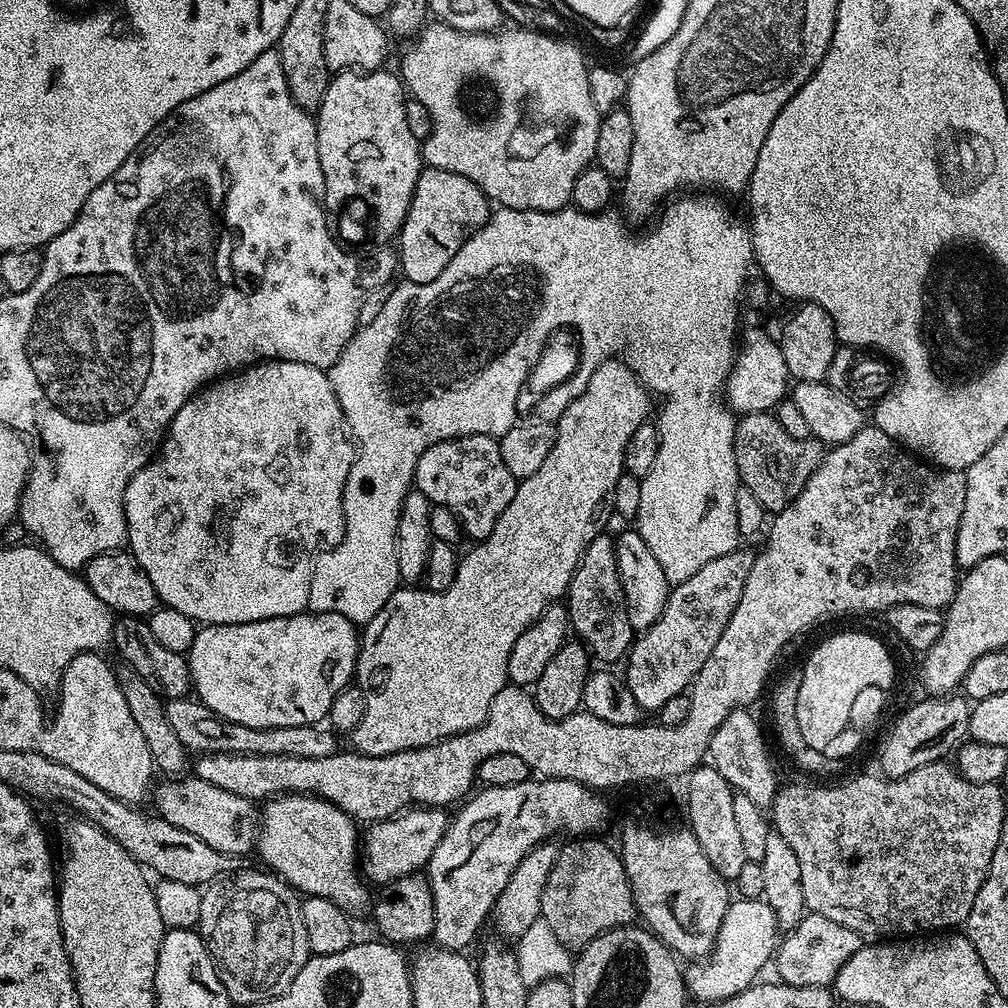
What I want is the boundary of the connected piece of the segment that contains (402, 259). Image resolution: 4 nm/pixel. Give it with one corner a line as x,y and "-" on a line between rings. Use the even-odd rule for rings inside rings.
421,167
410,210
398,237
398,268
409,284
434,282
458,254
458,250
488,221
490,201
484,192
462,174

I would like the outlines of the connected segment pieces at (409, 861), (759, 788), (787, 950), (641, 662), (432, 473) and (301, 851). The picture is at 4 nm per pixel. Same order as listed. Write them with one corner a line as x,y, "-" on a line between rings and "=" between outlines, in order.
413,806
400,813
399,816
391,816
388,820
377,820
371,825
368,833
362,836
362,872
373,885
387,886
392,881
419,873
427,869
428,860
434,854
434,846
442,842
442,834
448,829
450,816
444,808
430,808
427,806
=
747,709
732,711
715,731
709,748
711,765
730,782
736,792
742,792
759,808
769,809
779,791
780,782
776,778
776,770
768,756
766,742
757,720
=
805,914
791,931
779,941
774,957
779,983
790,986
822,986
829,987
835,981
838,970
858,954
862,946
859,932
846,926
838,926
838,922
830,922
830,918
822,918
822,914
=
737,546
730,554
706,562
698,574
669,591
660,620
633,639
626,657
626,683
641,708
660,709
695,680
714,646
718,646
718,638
722,638
722,630
726,630
726,622
730,622
738,606
738,598
742,598
742,586
746,586
746,578
750,578
753,559
751,551
748,553
744,546
=
486,434
456,436
453,440
443,440
427,448
418,458
414,488
433,505
446,506
460,520
465,533
479,542
494,530
494,522
502,518
502,510
510,506
518,481
510,474
506,462
502,462
499,439
=
281,794
279,796
273,796
263,805
262,811
258,816
258,852
260,848
261,858
269,864
265,865
267,865
275,875
279,876
285,884
295,889
297,893
303,894
304,896
330,898
330,902
334,902
338,907
344,909
345,912
357,914
356,912
362,911
364,907
364,911
369,907
370,896
368,900
369,885
365,883
361,873
358,871
358,832
356,836
356,827
358,827
358,824
353,817
348,816
338,806
334,806
329,800
324,800
321,796
309,796
307,794

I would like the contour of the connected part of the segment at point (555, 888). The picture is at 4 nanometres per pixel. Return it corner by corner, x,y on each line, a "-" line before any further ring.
576,838
565,848
559,849
554,870
550,870
550,878
546,882
546,894
542,894
542,910
540,915
554,930
558,942
562,942
569,950
579,950
602,933
611,928
622,928
631,925
637,919
636,903
630,890
630,882
626,878
623,859
615,847
612,848
600,838

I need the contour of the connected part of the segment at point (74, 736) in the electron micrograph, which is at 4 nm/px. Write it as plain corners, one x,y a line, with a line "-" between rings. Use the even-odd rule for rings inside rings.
99,651
79,652
64,667
58,685
60,705
56,708
56,717
53,720
51,717
50,723
46,727
46,738
39,751
56,764
70,766
70,770
74,770
74,774
82,774
82,778
86,778
86,782
94,782
94,786
98,786
98,790
106,790
106,794
136,806
141,803
139,800
147,792
149,795
150,789
153,787
153,758
146,738
142,736
142,731
139,730
133,715
130,714
130,707
127,706
123,690
120,688
118,673
116,674
115,670
100,655

